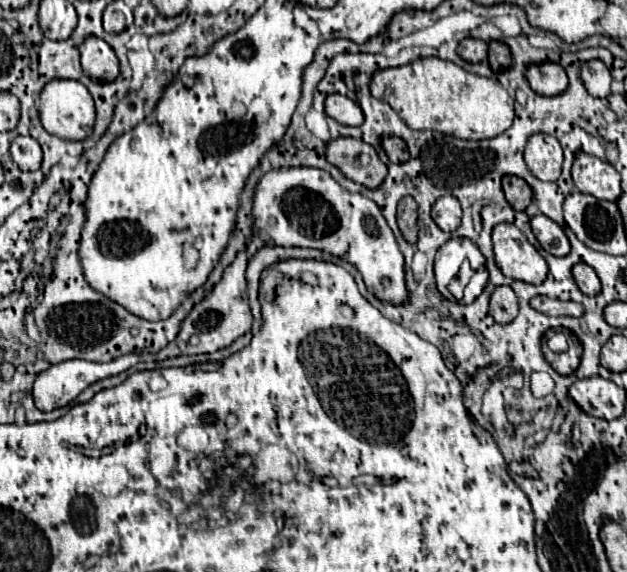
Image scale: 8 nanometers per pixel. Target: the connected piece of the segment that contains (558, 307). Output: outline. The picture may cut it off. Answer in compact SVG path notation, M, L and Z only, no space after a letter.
M534 297L530 299L530 307L544 313L544 315L568 315L568 317L582 317L584 307L574 301L560 301L550 297Z

